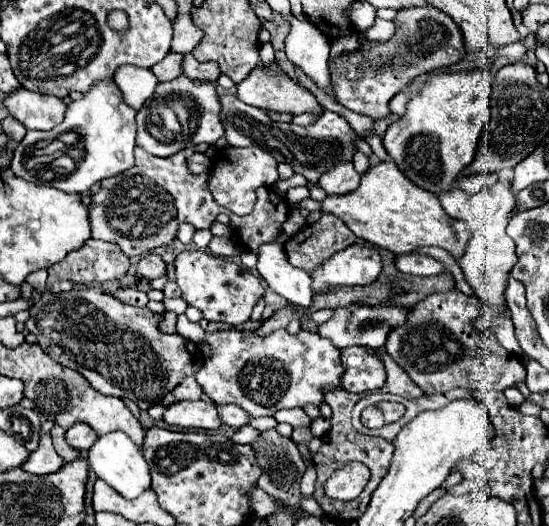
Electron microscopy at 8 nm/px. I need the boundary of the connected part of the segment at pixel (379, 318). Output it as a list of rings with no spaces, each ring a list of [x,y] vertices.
[[[351,303],[347,307],[337,307],[333,309],[333,317],[319,325],[319,335],[327,337],[329,341],[333,341],[333,345],[337,347],[351,347],[351,345],[365,345],[371,349],[381,349],[387,341],[387,335],[405,325],[409,319],[409,309],[405,307],[393,307],[393,305],[381,305],[381,307],[369,307],[369,305],[357,305]]]

